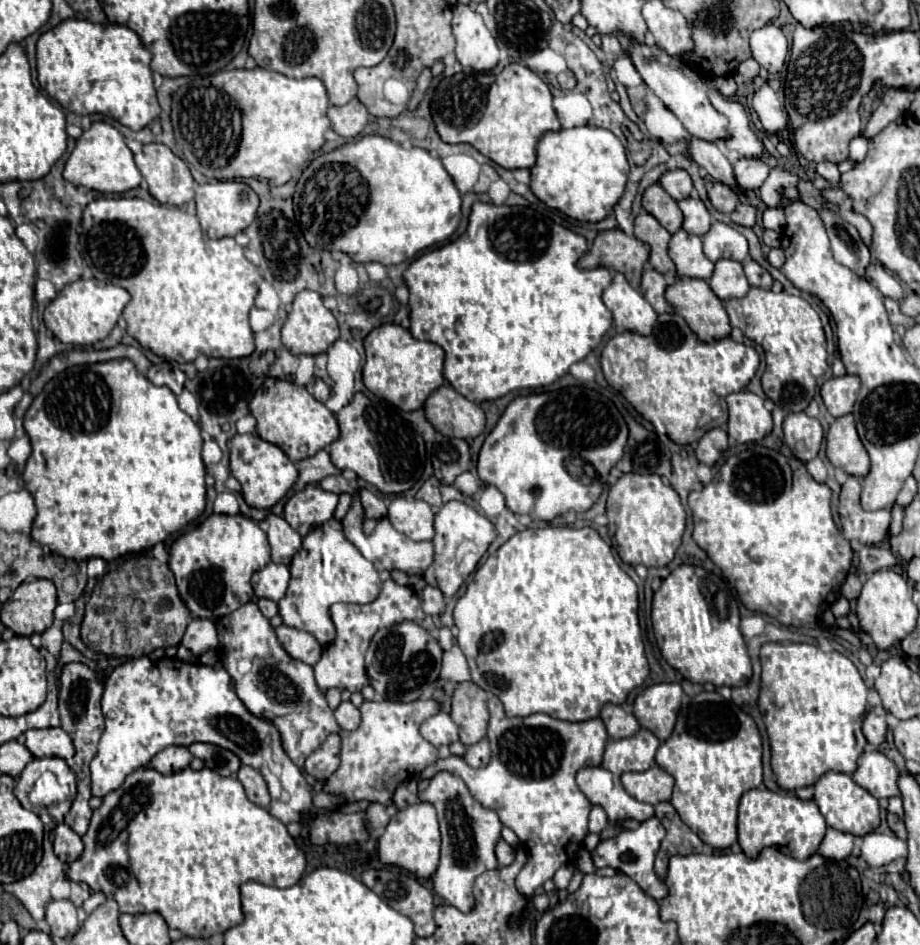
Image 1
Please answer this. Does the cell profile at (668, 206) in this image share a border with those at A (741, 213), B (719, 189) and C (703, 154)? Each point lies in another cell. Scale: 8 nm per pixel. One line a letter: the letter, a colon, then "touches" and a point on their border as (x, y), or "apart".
A: apart
B: apart
C: apart

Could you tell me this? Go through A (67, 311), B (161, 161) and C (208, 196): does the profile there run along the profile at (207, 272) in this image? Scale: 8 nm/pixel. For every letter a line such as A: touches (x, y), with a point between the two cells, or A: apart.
A: touches (118, 286)
B: touches (166, 203)
C: touches (208, 235)

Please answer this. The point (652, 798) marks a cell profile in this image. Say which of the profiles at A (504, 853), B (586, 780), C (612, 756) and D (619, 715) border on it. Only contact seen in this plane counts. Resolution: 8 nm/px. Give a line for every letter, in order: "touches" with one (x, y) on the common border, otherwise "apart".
A: apart
B: touches (633, 796)
C: touches (637, 771)
D: apart

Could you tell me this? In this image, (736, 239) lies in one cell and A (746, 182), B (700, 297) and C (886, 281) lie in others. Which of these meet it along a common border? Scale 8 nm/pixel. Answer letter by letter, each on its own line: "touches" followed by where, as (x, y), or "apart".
A: apart
B: apart
C: apart

